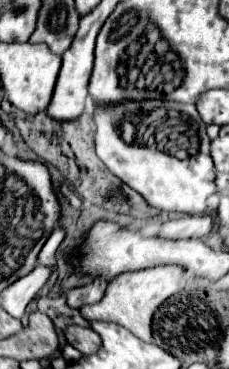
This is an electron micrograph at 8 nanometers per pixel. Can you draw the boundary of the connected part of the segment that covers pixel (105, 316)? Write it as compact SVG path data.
M174 264L154 266L154 268L138 270L138 272L120 274L112 282L108 282L106 296L102 298L102 302L82 306L80 312L88 322L94 322L94 320L114 322L114 324L128 328L130 332L134 332L144 342L152 342L154 340L152 338L152 316L166 298L180 292L180 288L182 288L180 284L184 280L184 274L186 274L186 270L182 266L174 266Z

